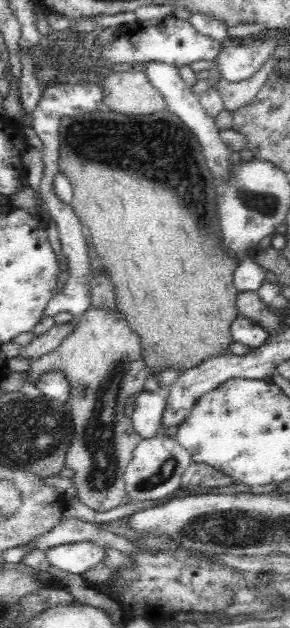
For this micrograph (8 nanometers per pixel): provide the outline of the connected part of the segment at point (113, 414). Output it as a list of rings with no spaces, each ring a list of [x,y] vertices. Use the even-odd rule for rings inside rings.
[[[91,306],[80,316],[75,331],[72,331],[56,350],[37,358],[29,370],[28,382],[33,385],[40,374],[48,371],[62,373],[70,385],[66,406],[72,417],[70,431],[74,432],[74,435],[64,451],[64,468],[74,471],[74,476],[70,479],[76,489],[76,498],[96,512],[106,512],[128,502],[123,477],[132,460],[133,452],[142,439],[133,430],[131,417],[125,413],[126,402],[132,394],[144,391],[144,380],[151,372],[142,358],[139,335],[130,328],[128,321],[118,310],[116,313],[110,313],[106,309]]]

